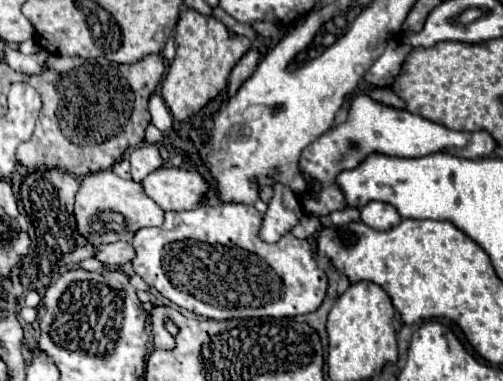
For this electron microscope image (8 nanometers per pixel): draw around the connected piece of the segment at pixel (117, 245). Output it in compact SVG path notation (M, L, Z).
M113 242L113 244L97 246L97 248L99 248L97 258L109 268L117 268L133 260L133 246L129 242Z

